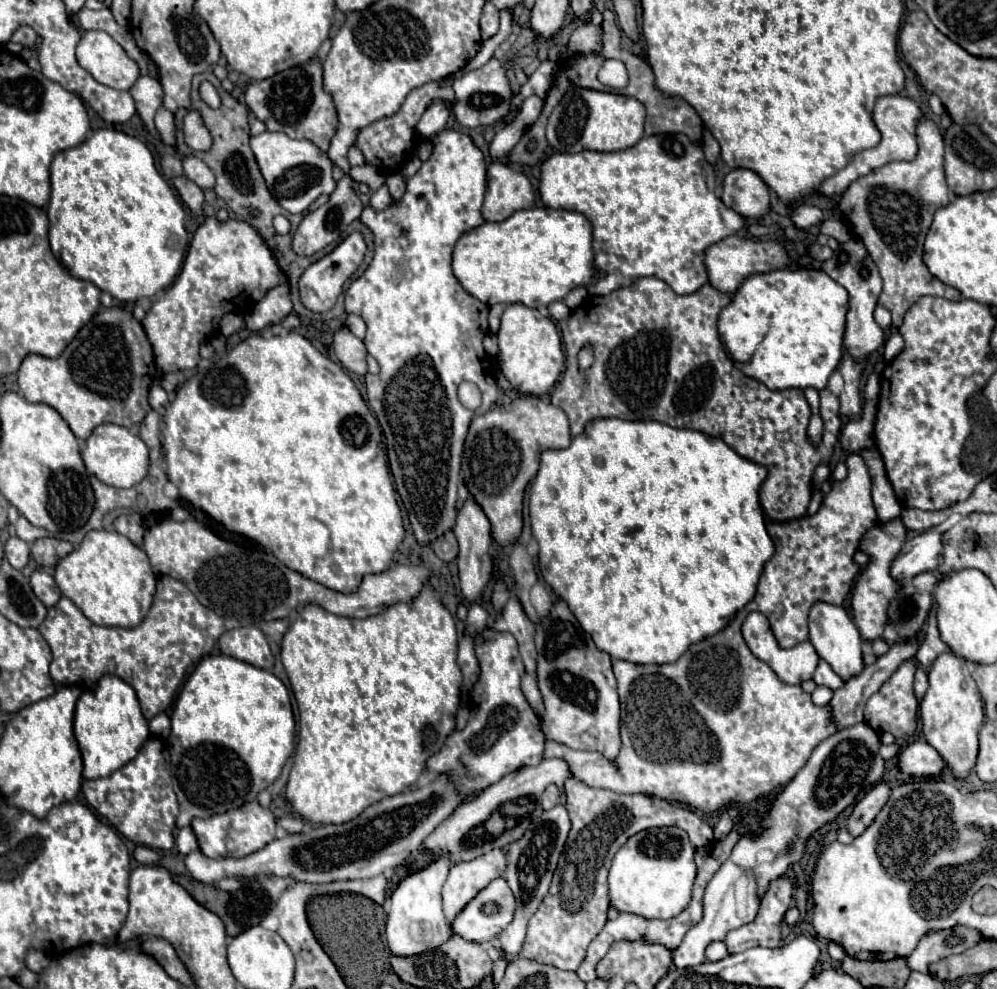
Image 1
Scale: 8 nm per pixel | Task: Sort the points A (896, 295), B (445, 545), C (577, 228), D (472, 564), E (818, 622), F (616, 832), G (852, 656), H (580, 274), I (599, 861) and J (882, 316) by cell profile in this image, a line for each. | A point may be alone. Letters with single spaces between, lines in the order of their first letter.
A
B
C H
D
E G
F I
J

